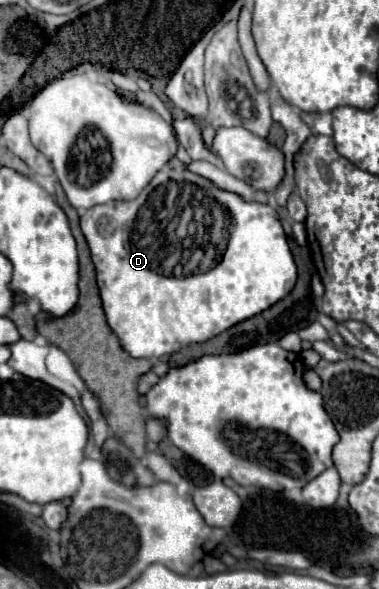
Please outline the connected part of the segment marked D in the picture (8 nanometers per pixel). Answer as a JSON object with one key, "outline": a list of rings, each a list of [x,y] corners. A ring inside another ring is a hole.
{"outline":[[[164,167],[162,171],[156,173],[156,177],[148,183],[148,187],[134,201],[110,201],[110,203],[96,205],[96,207],[84,211],[80,217],[80,227],[82,227],[82,233],[88,241],[88,247],[92,251],[92,261],[94,261],[96,277],[98,277],[98,289],[100,289],[100,297],[104,303],[108,325],[120,337],[122,347],[132,357],[158,359],[162,355],[176,353],[178,349],[182,349],[190,343],[208,341],[210,337],[220,335],[222,331],[230,329],[232,325],[236,325],[244,319],[250,319],[250,317],[262,313],[264,309],[272,307],[274,303],[284,299],[296,283],[296,265],[294,265],[294,259],[292,259],[292,253],[290,253],[290,247],[286,241],[286,233],[282,229],[282,223],[280,223],[278,211],[270,205],[264,205],[264,203],[242,201],[236,193],[222,191],[222,189],[214,187],[208,179],[202,179],[200,175],[196,175],[188,169],[174,171],[170,167]]]}

